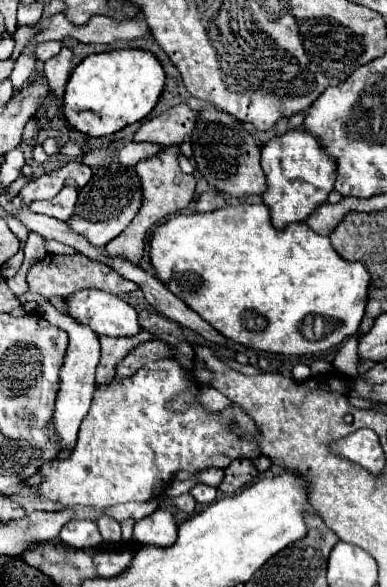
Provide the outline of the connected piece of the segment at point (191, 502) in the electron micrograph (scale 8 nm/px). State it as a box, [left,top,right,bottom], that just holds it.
[173,493,197,515]

